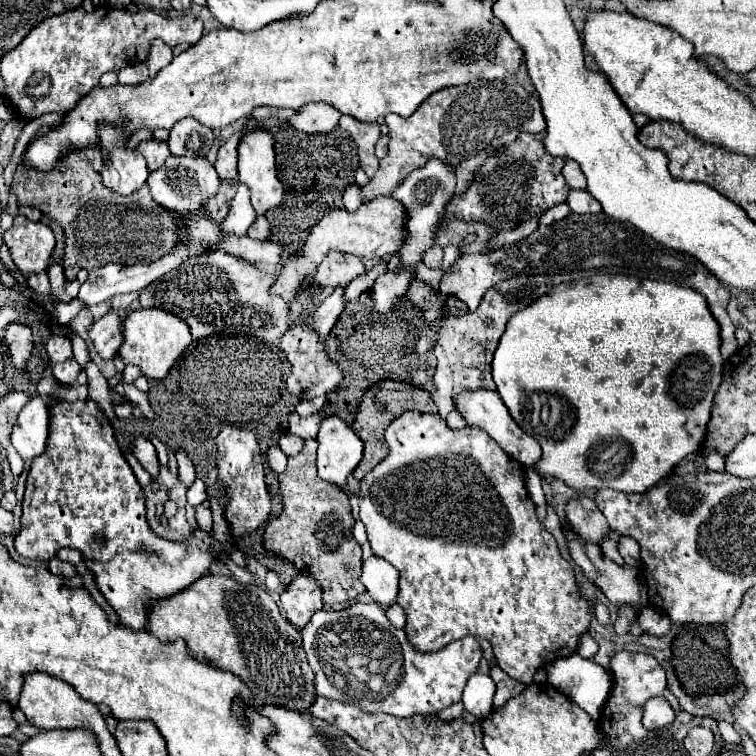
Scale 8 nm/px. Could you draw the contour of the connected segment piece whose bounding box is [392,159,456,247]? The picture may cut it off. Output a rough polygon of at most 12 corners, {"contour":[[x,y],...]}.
{"contour":[[430,159],[392,193],[406,207],[408,241],[432,247],[454,167]]}

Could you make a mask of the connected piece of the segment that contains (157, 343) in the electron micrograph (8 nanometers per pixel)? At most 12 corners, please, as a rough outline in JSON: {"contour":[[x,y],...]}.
{"contour":[[160,309],[124,319],[124,365],[164,379],[192,343],[184,321]]}

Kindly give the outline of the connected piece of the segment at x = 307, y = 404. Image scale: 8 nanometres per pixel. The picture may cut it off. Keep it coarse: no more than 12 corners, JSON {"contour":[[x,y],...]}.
{"contour":[[314,397],[300,401],[296,413],[304,415],[318,413],[326,397]]}

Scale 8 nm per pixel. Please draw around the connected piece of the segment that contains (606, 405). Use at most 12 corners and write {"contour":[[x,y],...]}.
{"contour":[[596,273],[510,317],[492,379],[568,487],[704,441],[704,295]]}

